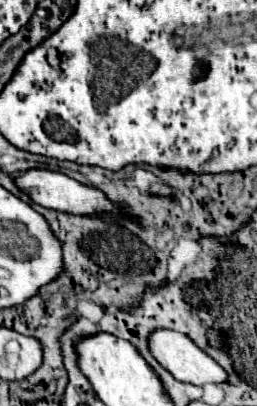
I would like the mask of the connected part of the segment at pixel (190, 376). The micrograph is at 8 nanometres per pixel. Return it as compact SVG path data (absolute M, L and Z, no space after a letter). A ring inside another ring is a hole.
M156 330L156 332L152 332L150 352L180 382L188 382L188 384L194 384L194 386L228 382L226 370L218 362L214 362L206 352L202 352L188 336L184 336L180 332L174 332L174 330Z

